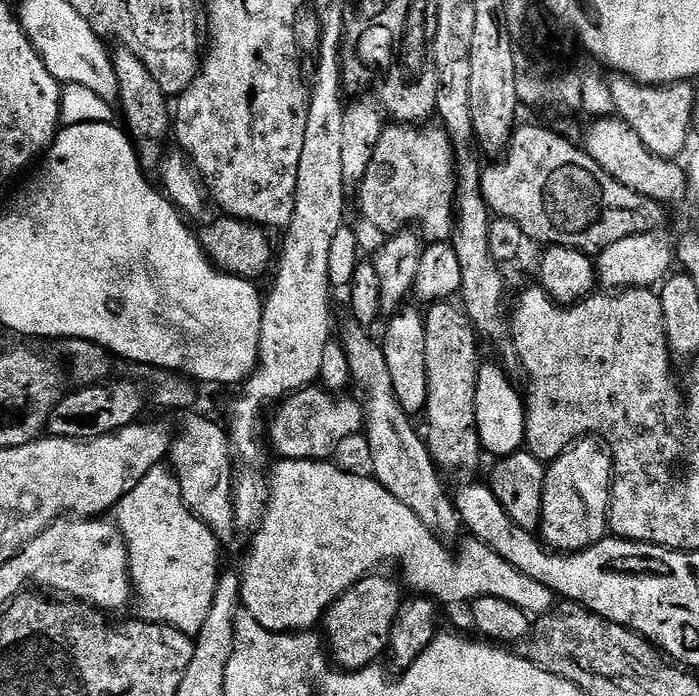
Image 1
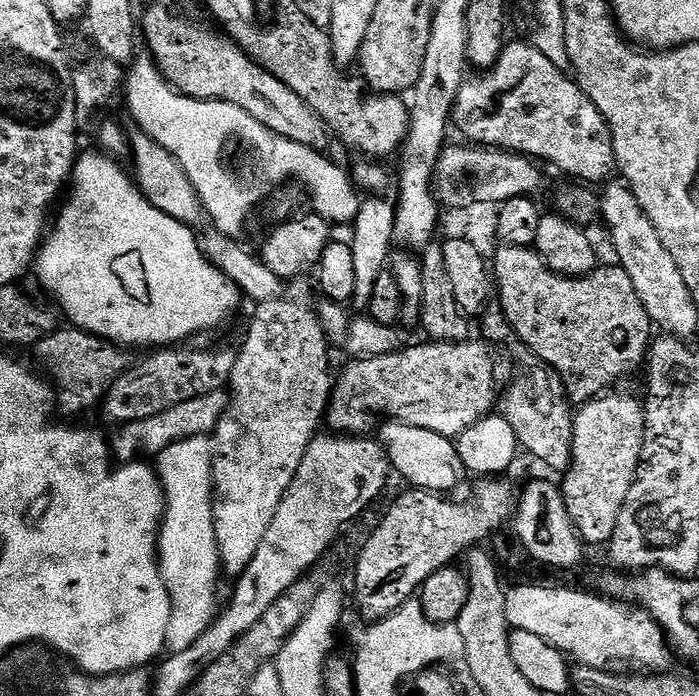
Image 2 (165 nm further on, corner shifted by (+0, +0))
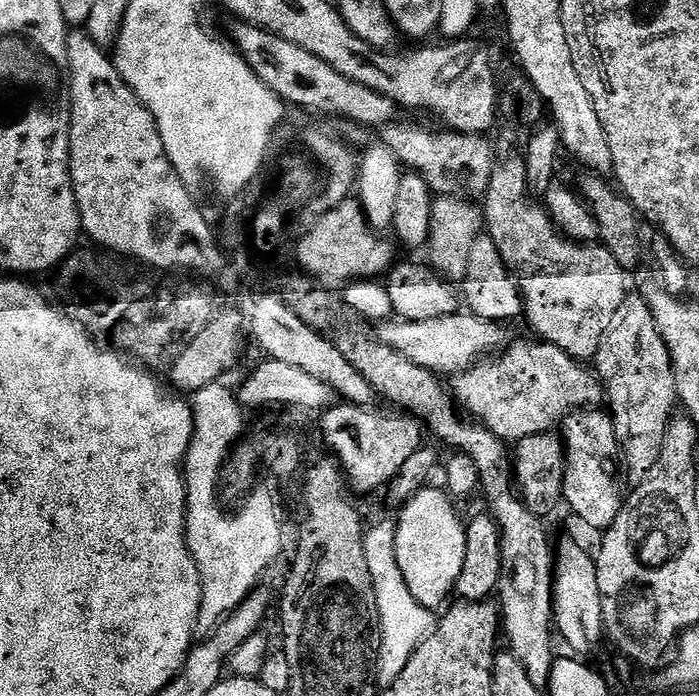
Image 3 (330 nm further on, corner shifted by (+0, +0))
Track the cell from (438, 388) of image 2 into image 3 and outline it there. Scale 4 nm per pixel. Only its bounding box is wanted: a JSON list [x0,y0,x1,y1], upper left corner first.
[450,340,606,442]

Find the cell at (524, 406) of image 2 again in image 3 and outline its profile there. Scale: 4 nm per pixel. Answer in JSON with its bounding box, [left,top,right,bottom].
[558,406,626,530]

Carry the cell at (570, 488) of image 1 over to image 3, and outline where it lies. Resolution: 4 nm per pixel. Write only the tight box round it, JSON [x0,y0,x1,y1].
[594,295,678,478]

